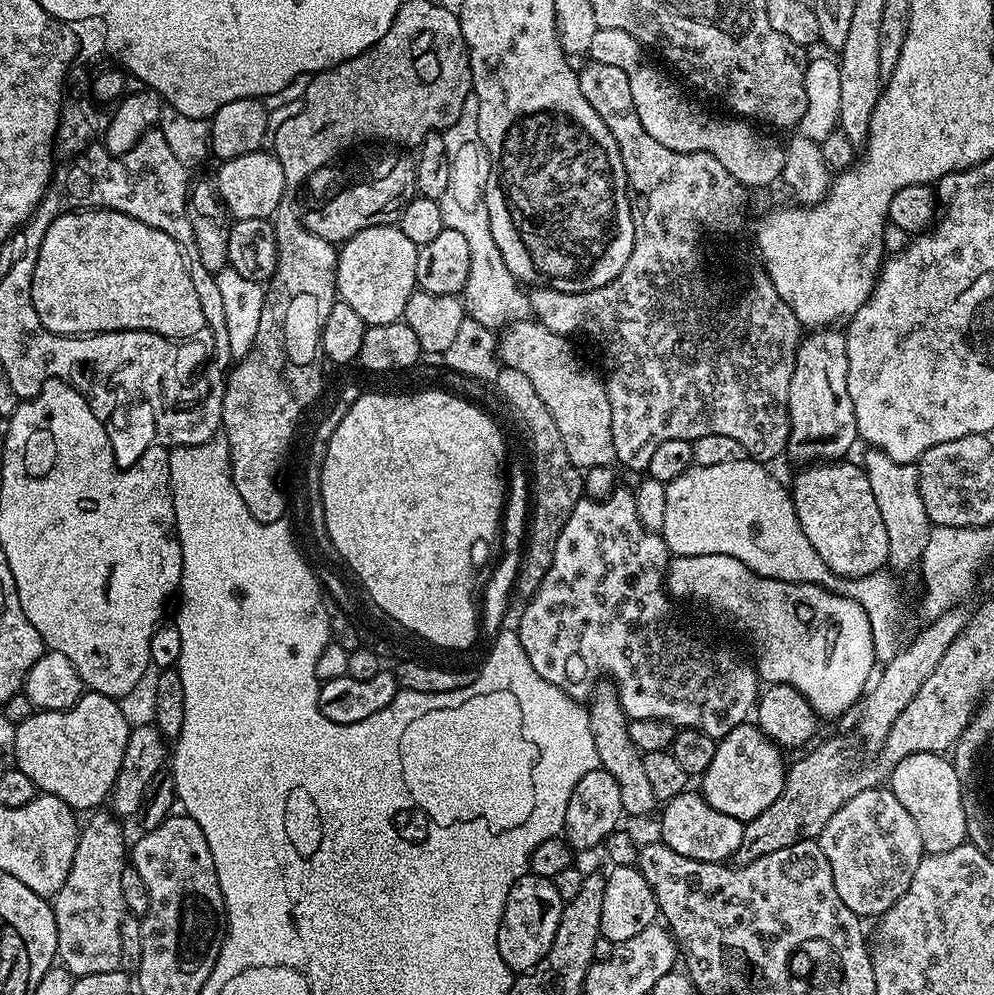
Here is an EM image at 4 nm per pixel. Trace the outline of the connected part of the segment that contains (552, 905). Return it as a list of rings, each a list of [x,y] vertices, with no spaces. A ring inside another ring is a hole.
[[[525,874],[517,884],[513,884],[502,910],[502,922],[496,939],[502,962],[506,962],[513,973],[531,972],[532,967],[550,950],[550,942],[554,942],[565,903],[551,879]]]

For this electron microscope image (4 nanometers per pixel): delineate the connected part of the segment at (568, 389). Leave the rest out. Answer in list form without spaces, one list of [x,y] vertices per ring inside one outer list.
[[[535,318],[511,323],[498,336],[498,360],[503,367],[522,370],[526,378],[530,378],[534,390],[538,390],[538,398],[546,402],[546,410],[554,417],[554,426],[558,426],[558,434],[562,434],[562,443],[566,445],[566,454],[570,454],[570,462],[581,470],[587,468],[604,468],[616,460],[612,445],[612,400],[608,396],[609,385],[600,381],[600,376],[572,349],[573,341],[567,336],[551,332]]]

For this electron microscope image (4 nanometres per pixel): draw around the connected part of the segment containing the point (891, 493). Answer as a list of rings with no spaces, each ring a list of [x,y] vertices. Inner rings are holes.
[[[868,450],[865,453],[862,464],[870,478],[870,490],[874,490],[874,502],[878,502],[878,510],[882,510],[882,522],[886,522],[888,559],[891,567],[908,568],[922,560],[934,527],[926,514],[926,506],[922,506],[917,465],[903,459],[895,460],[884,450]]]

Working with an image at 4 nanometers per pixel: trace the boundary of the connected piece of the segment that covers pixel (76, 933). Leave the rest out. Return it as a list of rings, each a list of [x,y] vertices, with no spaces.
[[[96,810],[89,816],[92,817],[89,818],[88,825],[85,828],[83,825],[76,837],[74,862],[70,866],[70,874],[50,900],[58,930],[56,954],[59,963],[67,968],[73,977],[106,974],[120,968],[122,941],[118,930],[122,927],[122,918],[126,914],[122,902],[122,870],[126,866],[126,844],[124,848],[124,832],[120,829],[121,821],[108,810]]]

